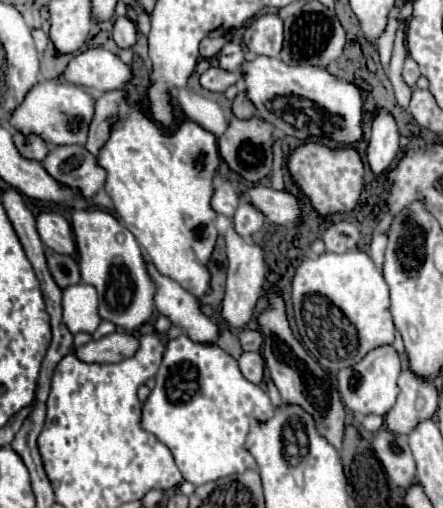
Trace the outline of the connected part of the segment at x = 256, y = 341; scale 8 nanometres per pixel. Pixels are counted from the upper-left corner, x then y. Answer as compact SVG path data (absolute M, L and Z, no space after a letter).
M245 329L245 331L239 333L239 343L241 343L241 347L245 351L259 351L259 347L261 347L261 333Z

